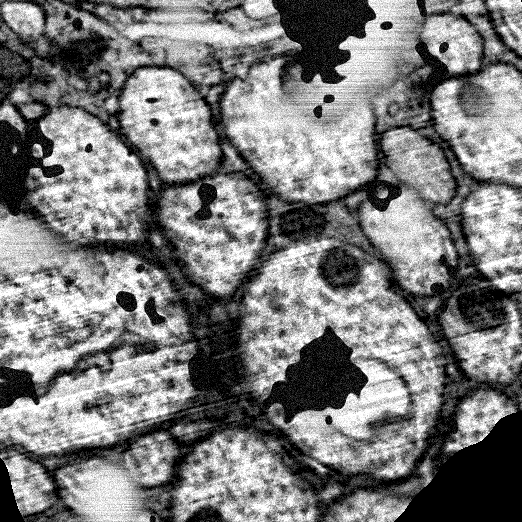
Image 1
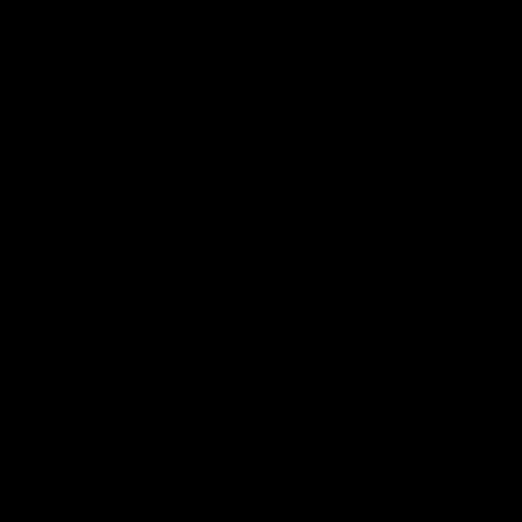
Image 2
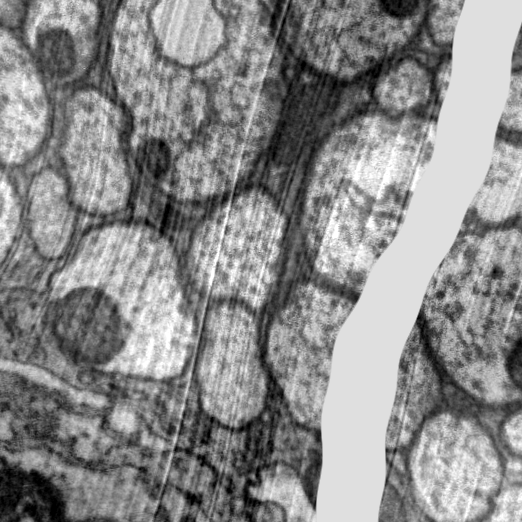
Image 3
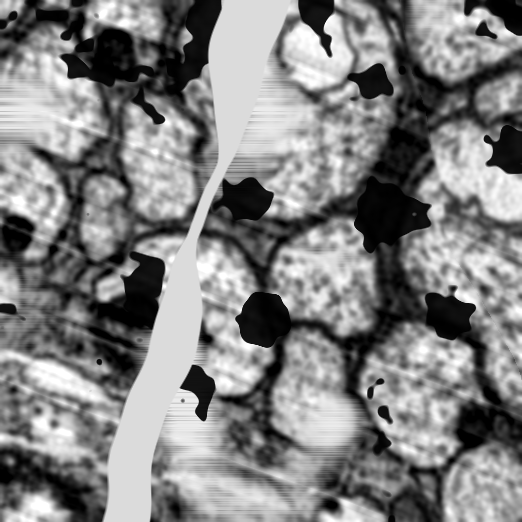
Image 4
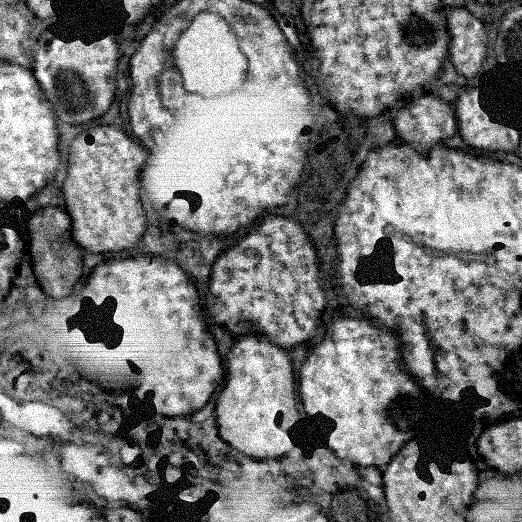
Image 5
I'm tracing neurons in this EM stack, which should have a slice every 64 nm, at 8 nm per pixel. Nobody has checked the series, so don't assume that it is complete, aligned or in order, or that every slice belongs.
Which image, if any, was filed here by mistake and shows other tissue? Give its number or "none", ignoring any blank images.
none

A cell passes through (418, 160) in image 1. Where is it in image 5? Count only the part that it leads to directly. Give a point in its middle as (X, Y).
(57, 263)

